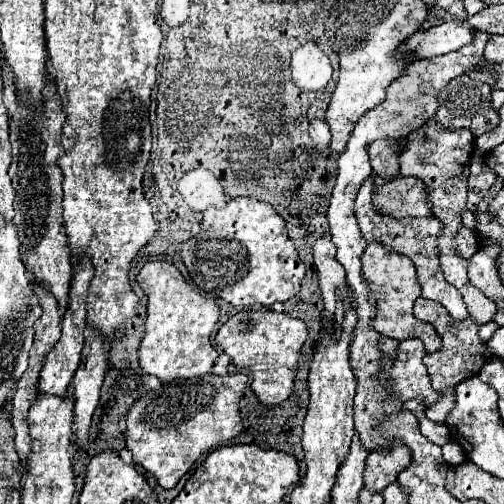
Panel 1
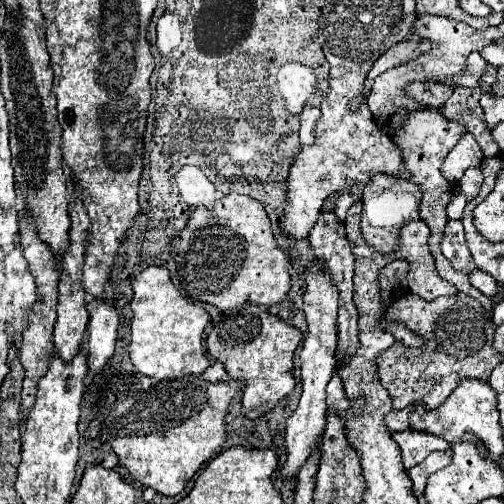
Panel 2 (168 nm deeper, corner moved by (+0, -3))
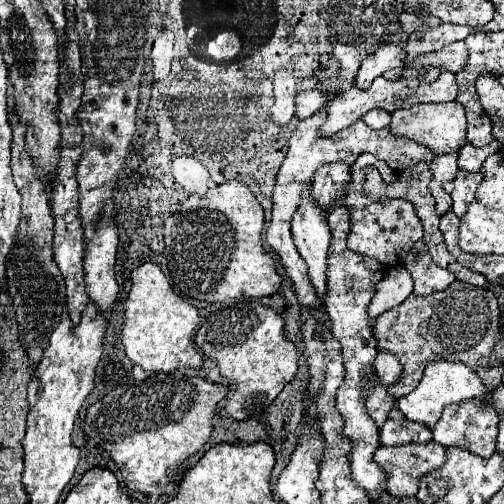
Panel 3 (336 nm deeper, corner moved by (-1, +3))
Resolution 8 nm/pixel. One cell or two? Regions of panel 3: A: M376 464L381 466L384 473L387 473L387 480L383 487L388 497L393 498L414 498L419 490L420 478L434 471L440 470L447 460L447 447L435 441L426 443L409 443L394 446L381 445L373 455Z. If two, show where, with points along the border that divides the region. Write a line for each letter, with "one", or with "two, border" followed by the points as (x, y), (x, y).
A: one

